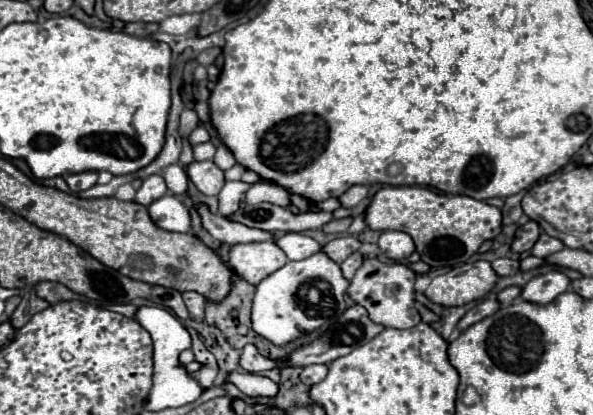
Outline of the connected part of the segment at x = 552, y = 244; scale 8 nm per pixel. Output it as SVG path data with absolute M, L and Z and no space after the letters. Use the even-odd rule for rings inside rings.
M543 233L543 235L539 237L539 241L535 243L535 247L533 247L531 253L533 253L535 257L547 257L547 255L557 253L557 251L561 251L561 249L565 249L563 241L555 239L555 237L549 237L547 233Z

